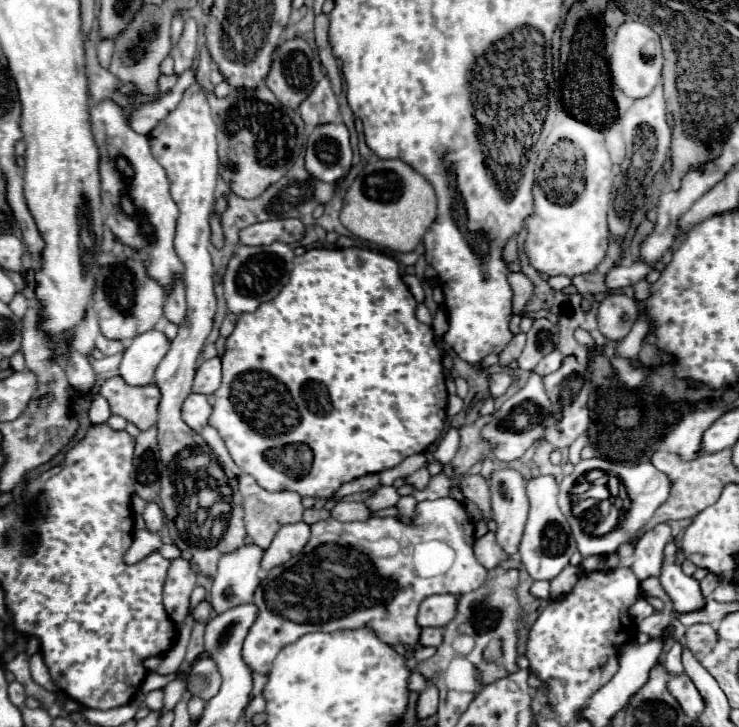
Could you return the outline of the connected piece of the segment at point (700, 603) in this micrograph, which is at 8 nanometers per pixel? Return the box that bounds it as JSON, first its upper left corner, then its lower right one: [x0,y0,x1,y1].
[660,542,706,614]

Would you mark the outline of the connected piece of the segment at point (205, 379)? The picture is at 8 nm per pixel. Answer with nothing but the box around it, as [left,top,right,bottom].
[192,356,222,394]

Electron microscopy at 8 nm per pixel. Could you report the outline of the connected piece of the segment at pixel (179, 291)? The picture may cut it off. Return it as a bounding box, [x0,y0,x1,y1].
[164,280,186,324]

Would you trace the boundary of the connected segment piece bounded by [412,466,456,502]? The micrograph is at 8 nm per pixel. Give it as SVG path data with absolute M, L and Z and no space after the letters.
M446 466L442 474L430 478L428 486L422 488L422 490L414 490L412 496L422 502L422 500L436 500L436 498L444 498L444 496L450 496L450 488L456 486L454 478L452 478L452 468Z

